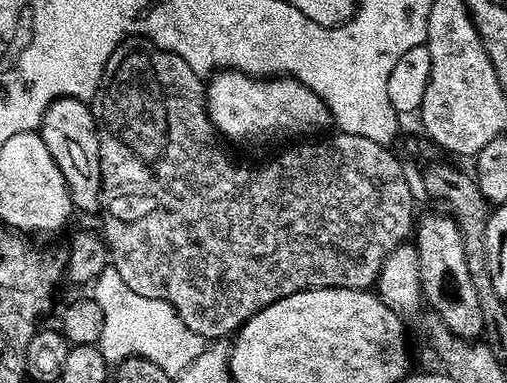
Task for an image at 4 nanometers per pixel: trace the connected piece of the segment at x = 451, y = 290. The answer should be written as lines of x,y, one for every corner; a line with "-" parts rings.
446,213
423,214
415,226
415,248
418,253
419,279
422,281
422,296
431,305
430,310
445,321
451,332
457,333
462,339
478,340
483,333
484,317
482,316
481,301
478,300
477,289
469,279
469,267
465,260
464,241
461,238
459,226
455,219

